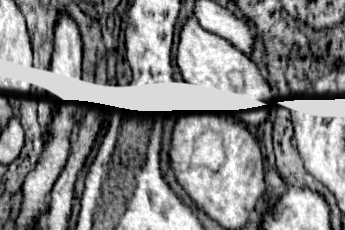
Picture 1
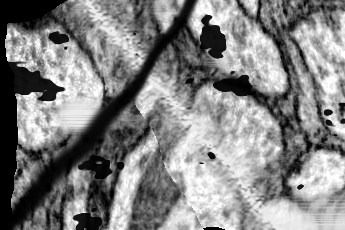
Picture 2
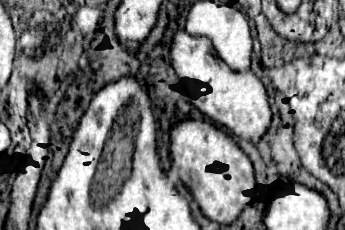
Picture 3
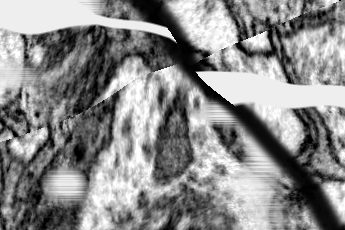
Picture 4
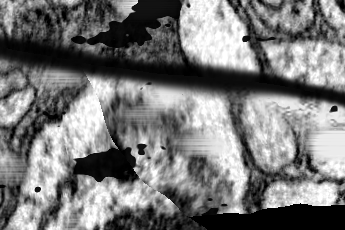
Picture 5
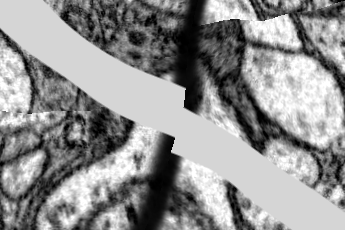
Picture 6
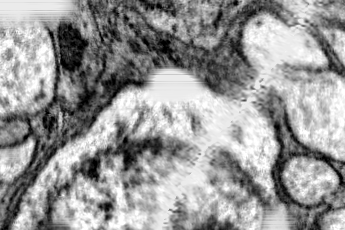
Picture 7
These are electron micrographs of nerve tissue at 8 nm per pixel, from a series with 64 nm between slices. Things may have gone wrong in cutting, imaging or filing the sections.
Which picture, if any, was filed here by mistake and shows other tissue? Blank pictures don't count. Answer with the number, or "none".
none

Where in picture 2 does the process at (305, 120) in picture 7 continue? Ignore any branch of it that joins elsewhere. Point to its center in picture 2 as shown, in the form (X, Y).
(239, 46)

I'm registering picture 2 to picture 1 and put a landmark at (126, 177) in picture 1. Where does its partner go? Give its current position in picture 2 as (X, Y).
(166, 184)

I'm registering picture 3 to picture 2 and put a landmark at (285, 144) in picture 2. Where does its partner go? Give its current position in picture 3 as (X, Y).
(249, 179)

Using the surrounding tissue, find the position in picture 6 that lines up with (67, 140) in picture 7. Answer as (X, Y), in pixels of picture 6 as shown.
(83, 159)

